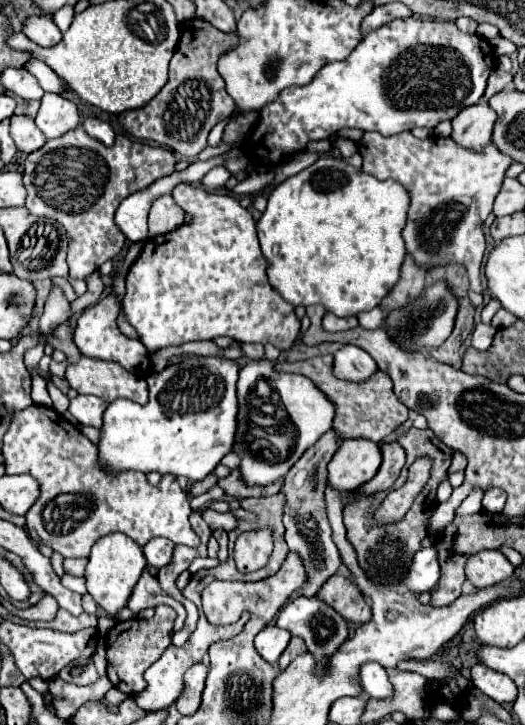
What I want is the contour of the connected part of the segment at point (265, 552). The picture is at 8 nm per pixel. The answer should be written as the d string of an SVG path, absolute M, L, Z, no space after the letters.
M264 526L258 530L242 532L234 546L234 560L238 572L254 572L268 562L272 552L272 528Z

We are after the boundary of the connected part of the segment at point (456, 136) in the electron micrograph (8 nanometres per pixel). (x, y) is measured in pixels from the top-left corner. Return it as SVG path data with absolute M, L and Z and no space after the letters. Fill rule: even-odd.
M482 100L452 120L452 140L464 148L482 148L482 144L488 144L492 138L494 122L496 114L488 102Z

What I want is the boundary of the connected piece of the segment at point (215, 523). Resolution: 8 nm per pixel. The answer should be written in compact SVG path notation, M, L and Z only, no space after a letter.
M206 508L206 510L202 510L200 514L202 514L204 522L206 522L212 530L226 530L226 532L230 532L230 530L236 528L236 518L232 516L232 512L220 514L220 512L214 512L214 510Z

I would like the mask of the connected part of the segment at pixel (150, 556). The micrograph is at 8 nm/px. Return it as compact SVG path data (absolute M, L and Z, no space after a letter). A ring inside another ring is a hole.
M154 538L142 548L142 552L144 552L144 558L146 558L148 566L162 568L172 560L174 544L170 540L166 540L166 538Z

